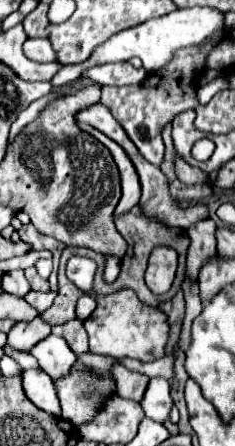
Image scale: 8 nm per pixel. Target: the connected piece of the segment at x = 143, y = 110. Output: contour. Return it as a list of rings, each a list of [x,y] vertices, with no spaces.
[[[206,43],[202,47],[190,47],[180,49],[178,55],[172,59],[170,65],[166,65],[162,71],[152,73],[146,81],[140,85],[130,87],[102,87],[102,99],[100,103],[108,105],[112,115],[118,119],[118,123],[124,127],[128,137],[138,147],[141,155],[150,163],[160,167],[164,159],[164,143],[162,143],[162,127],[172,121],[178,113],[186,109],[198,107],[196,101],[196,87],[194,81],[198,73],[204,69],[204,59],[212,49],[212,43]]]

